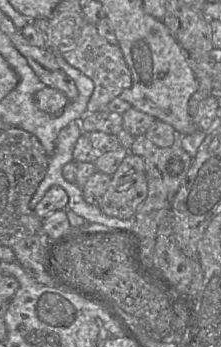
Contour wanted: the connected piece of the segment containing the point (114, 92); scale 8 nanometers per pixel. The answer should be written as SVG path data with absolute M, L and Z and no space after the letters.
M85 23L80 36L72 47L64 48L56 53L66 62L80 70L94 83L94 91L87 104L87 113L106 110L108 103L119 97L122 91L132 86L131 71L128 68L119 45L110 44L98 34L97 26Z

